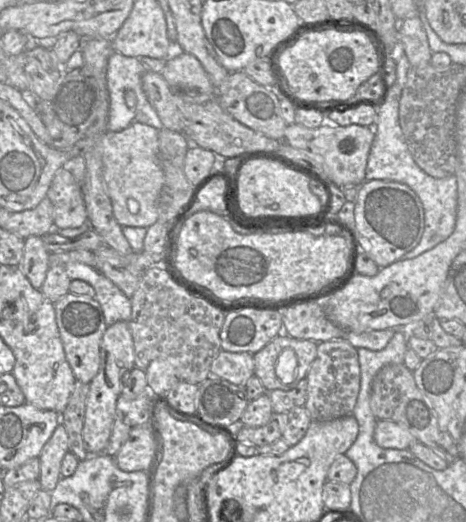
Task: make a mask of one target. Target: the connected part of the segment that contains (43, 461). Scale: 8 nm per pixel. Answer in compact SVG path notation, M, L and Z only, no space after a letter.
M60 423L43 446L38 457L40 474L38 481L43 490L51 492L62 478L60 469L64 456L69 452L68 436Z

